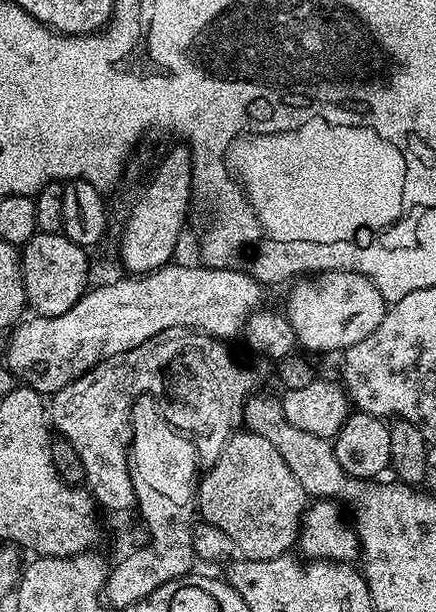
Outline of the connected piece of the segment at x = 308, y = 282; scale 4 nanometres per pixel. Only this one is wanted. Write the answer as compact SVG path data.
M318 272L308 274L297 279L292 286L293 288L288 292L286 315L296 335L297 345L301 349L309 348L312 352L343 353L345 348L354 346L354 342L362 342L362 338L374 334L374 330L378 330L378 322L382 322L386 311L386 301L374 286L374 282L357 272Z

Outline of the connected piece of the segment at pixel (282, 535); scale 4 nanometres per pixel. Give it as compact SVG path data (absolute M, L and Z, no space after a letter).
M247 430L233 432L208 472L198 480L198 516L201 521L222 530L232 538L241 557L249 560L269 560L293 551L300 534L300 525L310 503L307 492L302 490L298 478L290 474L290 466L278 454L271 442Z

